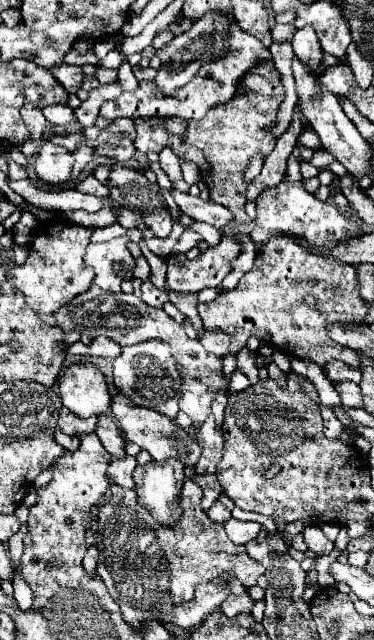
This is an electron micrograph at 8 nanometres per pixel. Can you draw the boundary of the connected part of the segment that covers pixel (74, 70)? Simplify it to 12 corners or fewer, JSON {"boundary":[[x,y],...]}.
{"boundary":[[62,63],[52,67],[54,79],[68,93],[84,83],[82,67]]}

